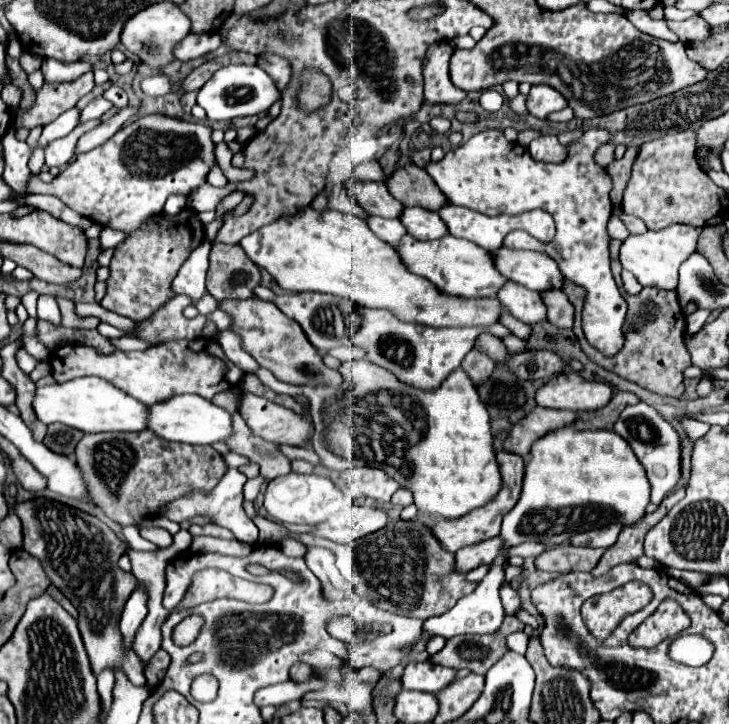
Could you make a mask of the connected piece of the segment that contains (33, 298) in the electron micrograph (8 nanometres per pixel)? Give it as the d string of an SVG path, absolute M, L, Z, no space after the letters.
M31 291L31 293L27 293L23 299L21 299L21 303L25 305L25 309L27 309L27 313L29 313L29 317L31 319L37 319L37 293L35 291Z

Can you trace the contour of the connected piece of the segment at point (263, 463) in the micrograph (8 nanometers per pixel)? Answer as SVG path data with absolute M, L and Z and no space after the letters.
M239 413L233 415L233 429L237 431L237 435L233 435L233 439L227 439L227 445L231 447L231 451L245 455L253 463L257 463L261 467L261 475L271 481L275 477L291 473L291 461L281 453L279 445L255 437Z

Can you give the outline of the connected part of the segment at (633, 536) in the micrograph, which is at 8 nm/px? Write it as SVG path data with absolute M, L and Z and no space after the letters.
M677 487L673 493L669 493L663 503L659 505L659 509L655 513L649 513L645 515L645 519L641 523L637 523L637 527L629 527L629 529L623 529L615 541L615 545L611 545L601 561L597 563L597 567L591 571L591 575L605 575L609 569L613 569L615 565L621 565L621 563L635 563L641 555L643 555L643 539L647 535L647 531L659 523L665 513L669 513L669 509L681 499L685 497L685 487Z

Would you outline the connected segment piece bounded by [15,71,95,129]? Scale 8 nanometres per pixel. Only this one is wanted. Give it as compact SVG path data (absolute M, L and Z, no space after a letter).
M93 73L81 75L77 81L71 83L61 83L61 85L51 85L45 83L37 93L35 93L35 105L29 111L17 111L15 125L17 127L27 127L33 129L35 125L47 125L55 121L61 113L67 109L75 107L75 103L87 95L93 89Z

